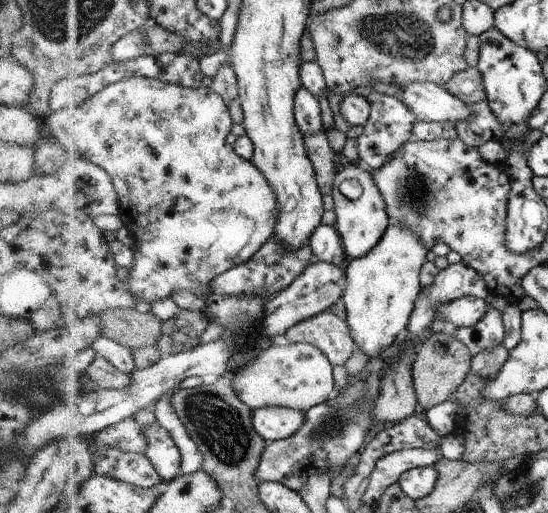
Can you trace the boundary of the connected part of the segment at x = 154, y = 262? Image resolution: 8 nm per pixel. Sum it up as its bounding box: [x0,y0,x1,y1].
[42,77,282,309]

